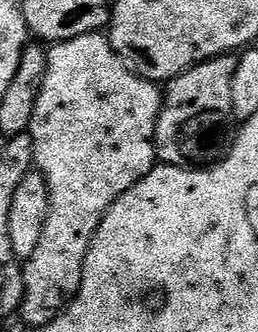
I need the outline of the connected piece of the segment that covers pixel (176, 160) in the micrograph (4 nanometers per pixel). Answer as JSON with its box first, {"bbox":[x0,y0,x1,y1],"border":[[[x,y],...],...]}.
{"bbox":[156,54,237,170],"border":[[[232,54],[215,56],[214,59],[206,60],[202,64],[196,64],[180,76],[167,81],[162,92],[160,117],[156,123],[156,155],[161,165],[172,164],[175,168],[195,170],[219,164],[224,159],[226,149],[230,144],[228,124],[233,123],[230,82],[234,82],[236,62],[237,57]]]}

